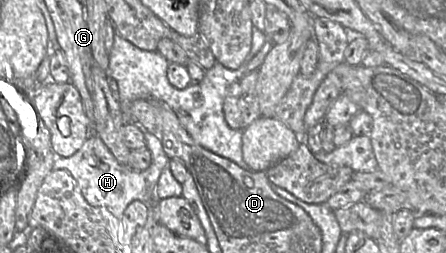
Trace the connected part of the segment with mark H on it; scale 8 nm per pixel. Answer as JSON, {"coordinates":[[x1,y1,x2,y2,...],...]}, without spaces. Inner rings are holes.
{"coordinates":[[144,132,144,147,150,152,151,164,142,171,132,171,118,163,105,143,97,136,89,136,71,156,57,158,53,169,67,170,77,182,83,197,92,206,104,206,116,217,121,218,126,207,133,201,155,202,156,186,171,159,165,154,159,134]]}

